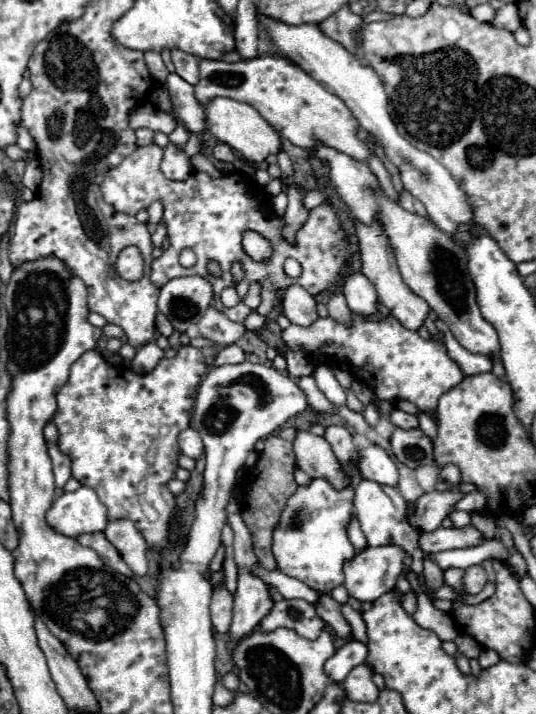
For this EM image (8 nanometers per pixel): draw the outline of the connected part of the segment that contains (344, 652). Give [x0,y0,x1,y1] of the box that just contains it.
[325,638,367,682]

